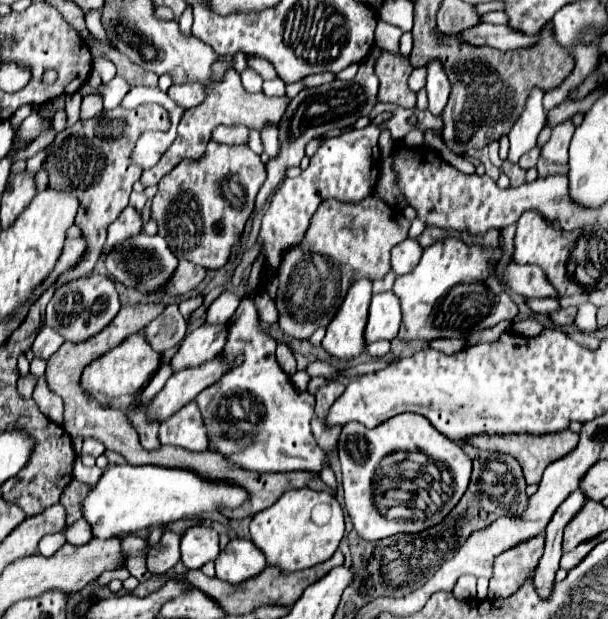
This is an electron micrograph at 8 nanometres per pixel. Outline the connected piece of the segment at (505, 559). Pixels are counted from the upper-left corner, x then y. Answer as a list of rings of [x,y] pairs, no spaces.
[[[537,536],[497,556],[489,582],[489,598],[507,598],[515,594],[521,588],[521,582],[525,582],[525,576],[537,566],[543,544],[545,538]]]

